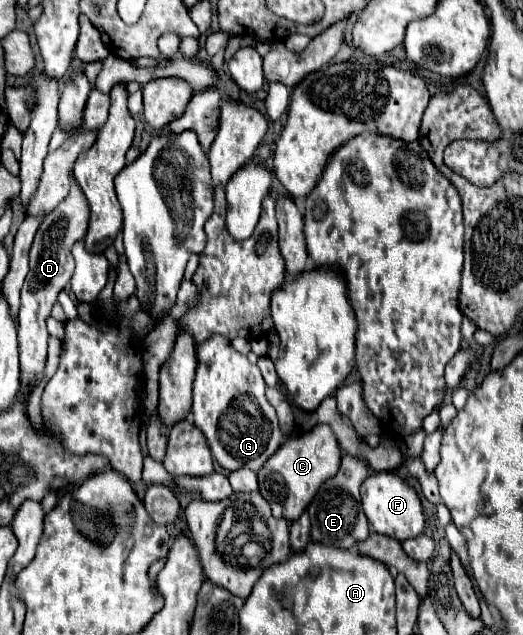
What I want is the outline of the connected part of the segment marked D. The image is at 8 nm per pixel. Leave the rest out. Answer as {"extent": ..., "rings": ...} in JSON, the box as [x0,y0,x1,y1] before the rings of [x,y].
{"extent":[19,179,89,403],"rings":[[[71,179],[69,195],[47,219],[43,219],[41,227],[37,229],[35,241],[31,245],[29,273],[21,289],[21,309],[19,309],[19,361],[21,361],[19,393],[25,399],[25,403],[31,399],[35,389],[45,379],[47,339],[49,339],[49,333],[45,329],[45,319],[49,317],[51,307],[57,301],[57,293],[65,289],[65,285],[71,281],[73,275],[71,247],[81,237],[85,237],[87,221],[89,221],[89,207],[85,203],[85,195],[81,195],[81,187],[77,187],[77,179]]]}

